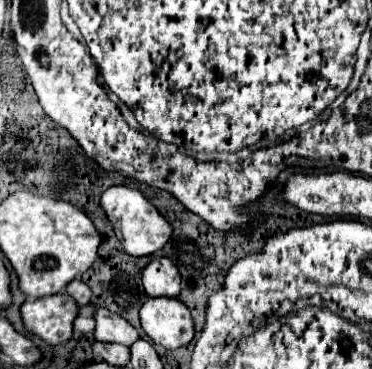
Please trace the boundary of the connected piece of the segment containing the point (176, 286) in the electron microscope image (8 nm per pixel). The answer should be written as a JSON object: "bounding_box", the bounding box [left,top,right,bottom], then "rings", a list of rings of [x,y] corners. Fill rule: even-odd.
{"bounding_box":[142,256,180,298],"rings":[[[156,256],[142,272],[144,290],[150,298],[178,298],[180,292],[180,272],[172,260]]]}

